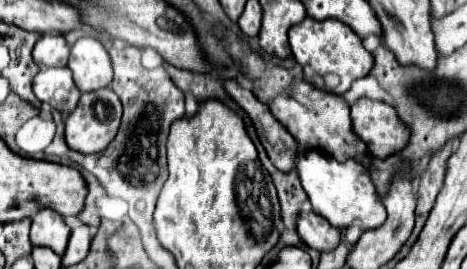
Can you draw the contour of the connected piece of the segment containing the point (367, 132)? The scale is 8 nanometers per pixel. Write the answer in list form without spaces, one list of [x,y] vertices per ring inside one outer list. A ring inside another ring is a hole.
[[[357,99],[351,105],[351,123],[353,133],[367,145],[367,153],[377,159],[399,151],[409,139],[405,123],[401,123],[395,109],[383,101]]]

